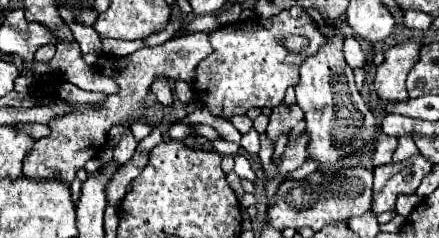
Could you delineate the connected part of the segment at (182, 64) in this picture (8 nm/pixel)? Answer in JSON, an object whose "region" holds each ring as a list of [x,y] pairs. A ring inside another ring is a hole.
{"region":[[[194,32],[194,34],[186,34],[186,36],[178,36],[172,38],[160,46],[154,48],[142,48],[130,56],[124,58],[106,58],[106,64],[102,68],[98,68],[102,74],[112,76],[118,86],[120,92],[114,96],[108,96],[104,106],[94,108],[92,104],[72,104],[76,108],[74,114],[66,114],[60,116],[56,120],[52,120],[48,126],[52,130],[52,134],[48,138],[36,140],[34,150],[26,156],[24,160],[24,176],[28,178],[60,178],[66,184],[70,184],[76,178],[76,170],[82,168],[86,164],[86,160],[94,158],[98,154],[98,150],[104,148],[106,138],[108,138],[108,130],[114,124],[122,124],[126,122],[132,112],[136,112],[144,102],[150,84],[162,74],[162,78],[170,78],[170,80],[184,80],[192,86],[192,78],[196,76],[196,66],[208,58],[212,54],[212,46],[208,42],[208,32]]]}

